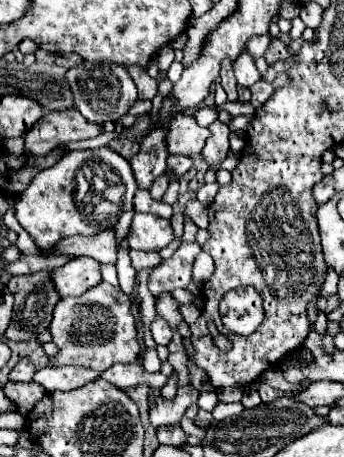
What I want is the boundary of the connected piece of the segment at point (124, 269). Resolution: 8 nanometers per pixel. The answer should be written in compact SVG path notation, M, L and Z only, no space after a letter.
M127 235L123 238L118 249L115 265L119 285L126 294L129 294L129 298L131 298L131 302L133 302L133 316L135 316L135 320L137 320L137 302L135 302L135 298L133 298L133 287L137 271L131 265Z

